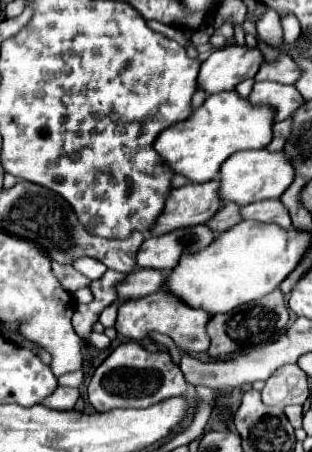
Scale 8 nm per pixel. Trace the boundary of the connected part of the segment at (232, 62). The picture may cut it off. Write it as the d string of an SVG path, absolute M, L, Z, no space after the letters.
M226 45L216 49L206 61L200 65L198 73L198 89L206 93L222 93L232 91L240 81L254 77L262 63L262 53L248 47Z

